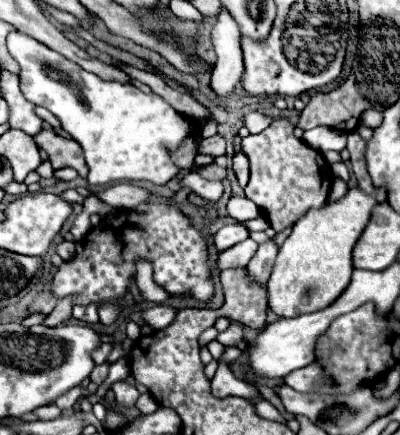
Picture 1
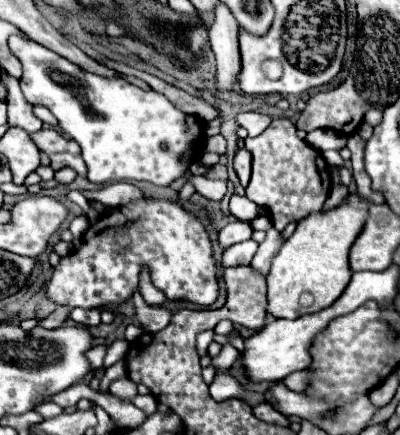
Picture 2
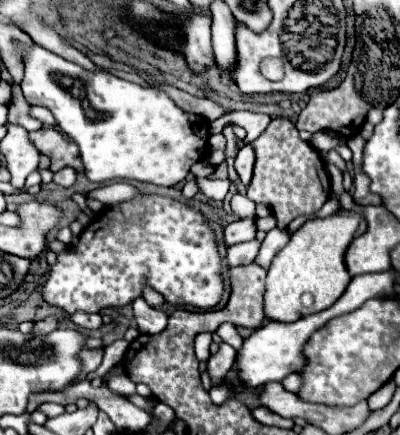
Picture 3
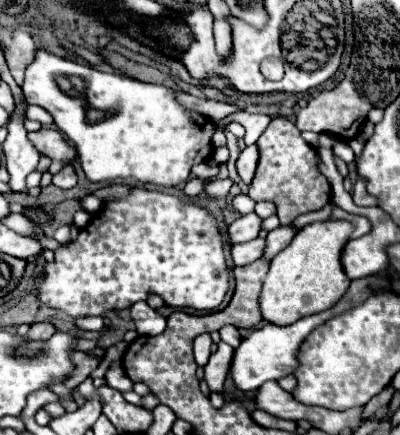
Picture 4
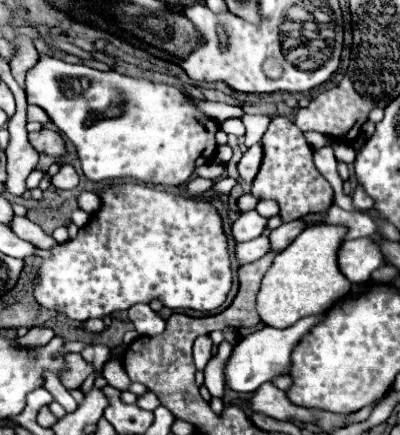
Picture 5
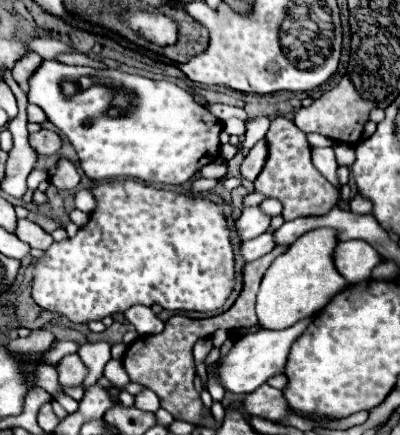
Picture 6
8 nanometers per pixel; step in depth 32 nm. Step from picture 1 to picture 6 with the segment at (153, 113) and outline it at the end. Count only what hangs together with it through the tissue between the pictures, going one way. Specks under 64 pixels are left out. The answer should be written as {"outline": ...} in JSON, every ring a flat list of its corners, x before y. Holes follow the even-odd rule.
{"outline":[[42,60,42,64,34,70,34,74,30,76,28,80,28,102,32,104,38,104,44,114,48,116,48,120,62,132,66,134,66,138,72,142,72,146,76,148,78,152,78,158,80,158,80,166,84,170,84,174,90,178,90,180,114,180,114,178,134,178,134,180,140,180,140,182,154,182,154,184,184,184,186,180,190,180,194,176,194,172,206,164,208,160,214,160,214,152,218,154,218,148,220,148,220,142,218,142,218,134,222,130,222,124,218,118,214,118,188,90,172,84,172,82,154,82,154,80,148,80,148,78,142,78,142,76,134,76,134,74,126,74,126,72,120,72,120,70,96,70,96,68,88,68,88,66,68,66,68,64,62,64,58,60]]}

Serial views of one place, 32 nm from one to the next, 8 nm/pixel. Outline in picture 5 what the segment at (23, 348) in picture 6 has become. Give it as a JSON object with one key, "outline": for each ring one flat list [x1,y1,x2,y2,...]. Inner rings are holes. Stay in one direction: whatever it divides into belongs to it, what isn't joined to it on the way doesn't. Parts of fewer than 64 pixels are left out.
{"outline":[[34,326,28,330,24,338,20,338,20,344,48,344,48,340,54,336,54,330,48,326]]}

